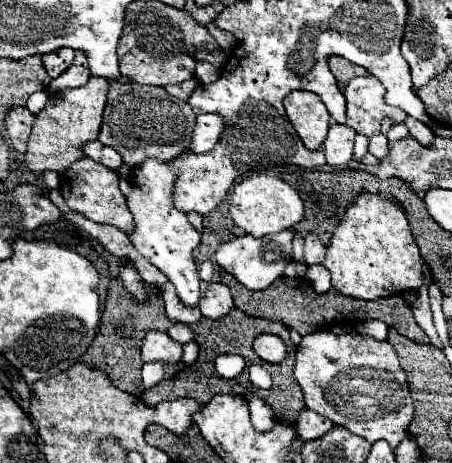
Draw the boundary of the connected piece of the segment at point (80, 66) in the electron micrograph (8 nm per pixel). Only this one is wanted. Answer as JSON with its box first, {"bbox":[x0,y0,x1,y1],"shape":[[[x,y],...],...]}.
{"bbox":[50,52,90,90],"shape":[[[76,52],[72,66],[50,82],[50,90],[78,88],[78,86],[84,86],[88,80],[90,80],[90,72],[88,72],[88,64],[86,64],[86,56],[82,52]]]}

